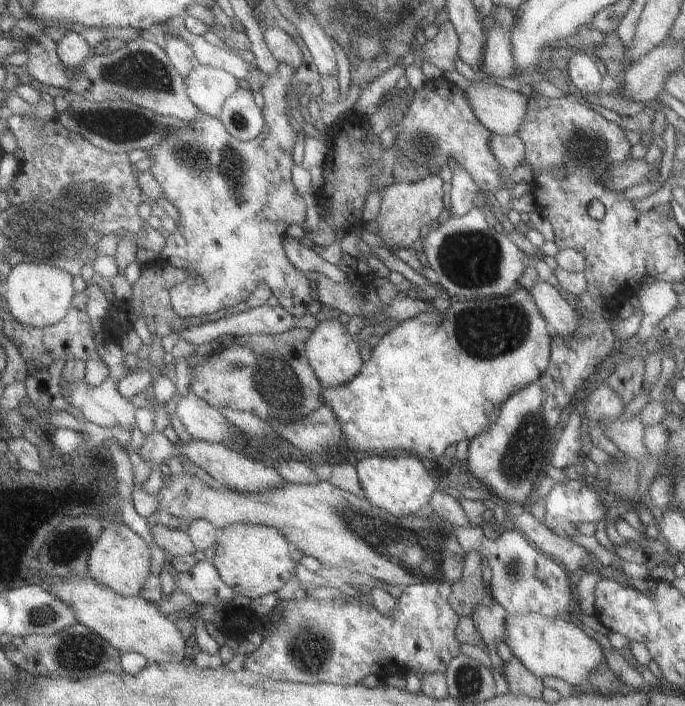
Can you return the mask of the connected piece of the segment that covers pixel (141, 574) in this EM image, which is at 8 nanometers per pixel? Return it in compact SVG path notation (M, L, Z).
M107 521L94 546L90 547L87 562L88 577L109 586L122 596L140 596L140 591L150 576L150 556L152 556L150 547L144 538L124 523Z

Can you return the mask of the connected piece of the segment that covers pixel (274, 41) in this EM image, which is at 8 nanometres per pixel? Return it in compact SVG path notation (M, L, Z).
M263 25L262 34L270 54L278 62L290 64L294 70L304 64L302 50L300 50L300 46L298 46L294 37L288 34L287 30L282 30L280 27Z

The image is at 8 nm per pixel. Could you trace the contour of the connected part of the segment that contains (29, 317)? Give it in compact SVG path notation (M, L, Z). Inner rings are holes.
M18 263L3 280L3 300L8 303L8 312L24 326L44 328L62 320L71 306L75 291L72 276L60 267L50 264Z

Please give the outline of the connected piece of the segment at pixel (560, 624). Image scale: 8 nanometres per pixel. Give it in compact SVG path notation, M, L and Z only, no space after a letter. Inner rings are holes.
M506 613L504 644L512 650L532 674L538 677L556 677L572 686L588 684L588 674L606 662L602 646L586 634L575 620L565 621L540 613Z

